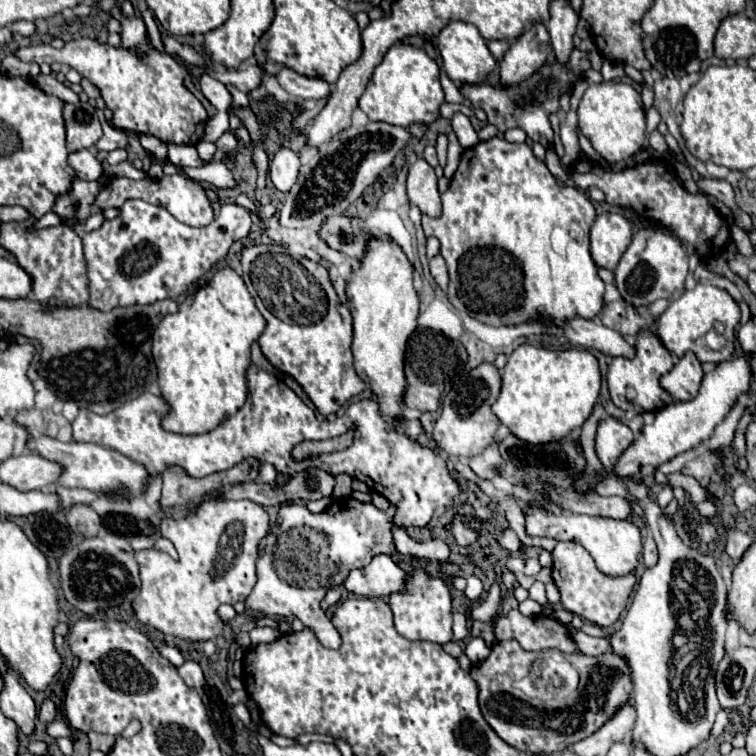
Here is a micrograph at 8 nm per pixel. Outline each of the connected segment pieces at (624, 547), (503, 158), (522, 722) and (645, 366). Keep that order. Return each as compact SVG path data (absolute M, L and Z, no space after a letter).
M526 508L528 514L528 534L550 536L556 540L574 540L582 544L590 556L594 558L600 572L608 576L626 576L638 568L638 558L642 552L642 538L640 530L628 520L610 520L610 518L596 518L586 514L572 514L572 512L542 512L534 508Z
M494 136L486 142L478 142L476 146L464 150L460 166L458 166L456 174L452 176L448 190L440 198L442 198L442 214L438 218L422 216L422 228L424 228L426 236L436 236L442 244L440 254L446 260L448 274L450 274L450 284L448 284L446 294L448 294L450 304L456 310L466 310L466 314L470 314L472 318L476 318L488 326L520 326L526 322L536 322L536 320L532 320L532 316L540 316L540 312L544 312L544 316L552 316L552 320L572 320L572 316L590 320L600 312L600 308L604 304L604 282L600 280L598 268L590 256L590 238L588 238L590 226L596 218L596 210L594 210L590 198L586 194L582 194L578 188L560 186L556 182L556 178L550 174L550 170L546 168L546 164L542 160L538 160L526 144L510 144L506 138Z
M506 640L506 642L498 642L494 644L490 656L480 662L474 664L470 668L470 676L478 686L478 702L480 702L480 710L484 720L490 724L490 728L510 746L514 746L516 750L522 752L532 752L532 754L550 754L550 752L558 752L558 750L566 750L572 744L576 744L578 740L590 736L592 732L596 732L614 712L616 708L626 702L630 698L630 690L632 690L632 682L630 682L630 670L626 666L626 662L622 658L618 658L612 652L606 652L598 658L594 656L580 656L580 654L562 654L580 674L580 684L578 684L578 700L564 704L564 702L542 702L540 698L532 698L526 696L522 690L514 688L514 680L522 678L528 674L532 662L538 658L536 652L526 652L520 648L520 644L516 640Z
M644 330L638 336L638 344L636 344L636 356L632 360L626 358L614 358L612 364L608 366L608 390L610 390L610 398L612 402L626 410L626 402L630 402L634 406L634 410L638 408L640 412L654 412L656 408L664 408L666 404L672 404L672 396L668 392L664 392L664 388L660 388L660 376L664 376L666 372L672 370L672 354L660 344L660 340L650 332Z

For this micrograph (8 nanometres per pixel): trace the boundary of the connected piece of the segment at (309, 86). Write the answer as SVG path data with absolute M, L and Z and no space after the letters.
M282 68L276 78L278 78L280 86L295 99L320 100L330 96L330 84L326 80L300 76L298 72L292 72L290 68Z

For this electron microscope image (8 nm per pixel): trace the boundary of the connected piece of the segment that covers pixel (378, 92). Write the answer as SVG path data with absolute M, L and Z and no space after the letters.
M400 41L394 44L384 60L374 68L374 74L360 98L360 110L370 120L380 120L396 126L410 126L414 122L438 120L438 108L444 102L444 92L438 78L438 64L422 50Z

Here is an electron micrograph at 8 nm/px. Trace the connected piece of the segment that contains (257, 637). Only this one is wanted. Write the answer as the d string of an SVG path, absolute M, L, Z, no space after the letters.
M254 628L250 632L250 640L252 640L252 646L256 644L272 644L280 638L280 632L274 630L274 628Z

